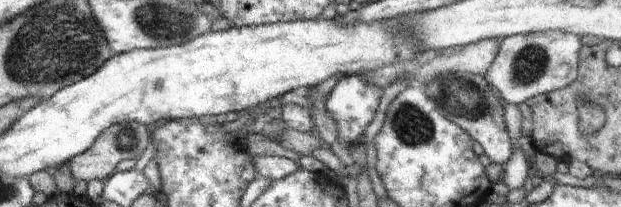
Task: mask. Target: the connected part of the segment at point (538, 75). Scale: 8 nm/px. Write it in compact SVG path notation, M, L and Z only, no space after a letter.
M560 30L529 33L526 35L513 35L502 38L498 44L498 51L485 74L486 81L497 92L504 104L512 105L526 102L531 97L549 94L569 86L578 75L579 49L581 48L580 36Z

